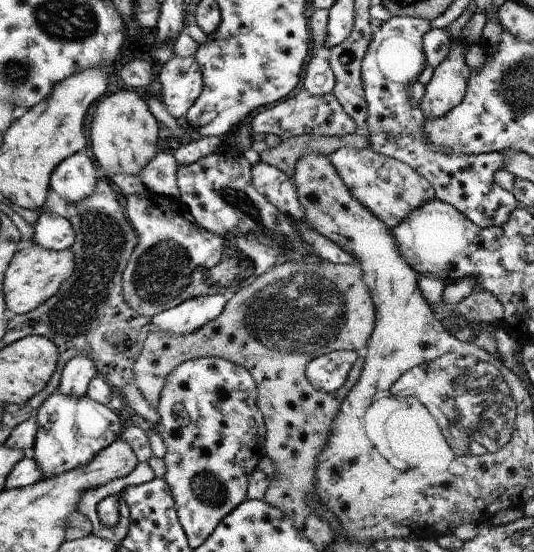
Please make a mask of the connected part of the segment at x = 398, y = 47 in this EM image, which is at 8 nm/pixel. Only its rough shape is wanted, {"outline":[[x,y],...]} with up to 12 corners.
{"outline":[[394,16],[361,64],[369,149],[480,228],[517,211],[503,152],[432,150],[409,86],[431,20]]}

